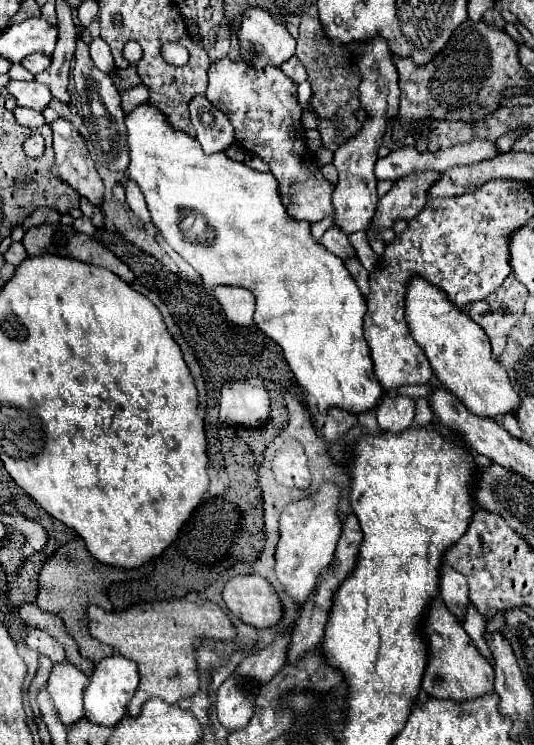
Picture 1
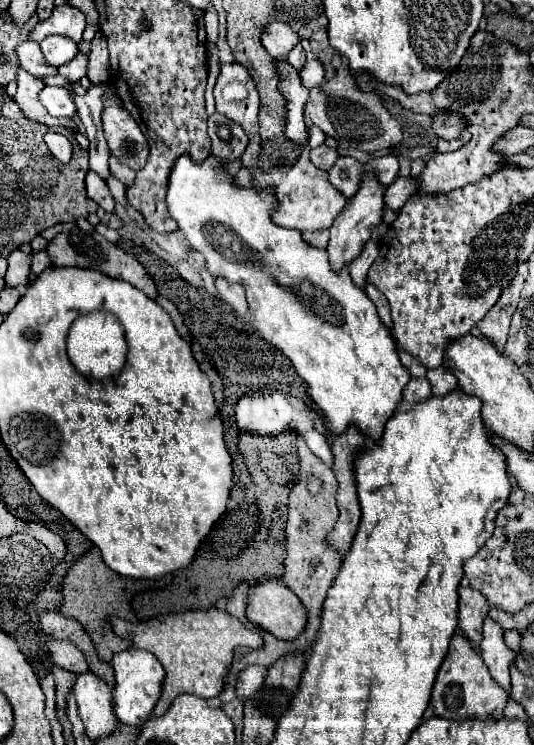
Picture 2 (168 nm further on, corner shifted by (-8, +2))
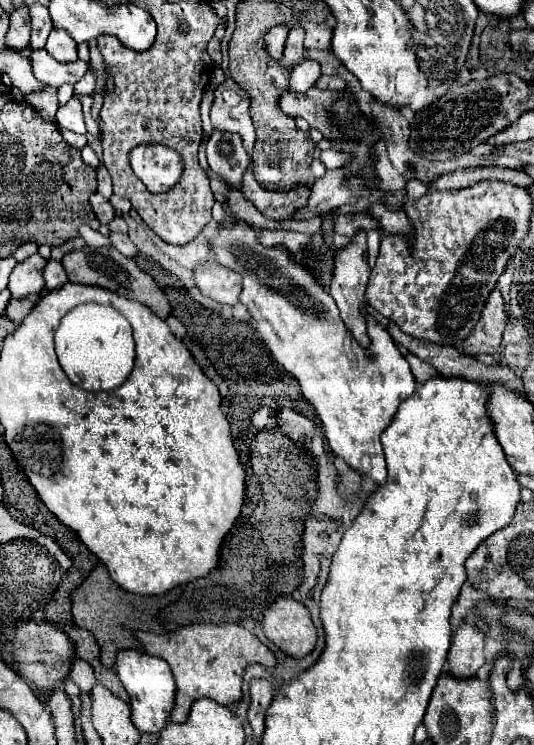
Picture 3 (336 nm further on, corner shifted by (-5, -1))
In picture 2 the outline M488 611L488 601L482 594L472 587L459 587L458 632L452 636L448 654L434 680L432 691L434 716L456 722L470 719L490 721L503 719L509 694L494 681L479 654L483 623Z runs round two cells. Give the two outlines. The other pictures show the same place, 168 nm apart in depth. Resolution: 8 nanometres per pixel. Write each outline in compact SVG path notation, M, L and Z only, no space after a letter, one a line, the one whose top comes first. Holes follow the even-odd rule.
M459 587L458 631L468 639L475 651L480 652L483 623L489 611L489 604L482 594L472 587Z
M458 631L452 636L448 654L434 680L432 708L434 716L449 721L464 722L470 719L499 721L503 719L509 694L494 681L479 652Z

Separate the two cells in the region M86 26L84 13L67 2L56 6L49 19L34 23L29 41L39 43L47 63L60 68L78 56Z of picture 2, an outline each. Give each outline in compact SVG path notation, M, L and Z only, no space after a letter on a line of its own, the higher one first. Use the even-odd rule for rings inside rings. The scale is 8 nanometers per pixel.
M70 2L56 6L52 16L42 22L34 23L33 31L29 35L29 41L39 43L48 35L66 35L66 38L75 40L81 44L82 33L87 26L86 16L78 7Z
M48 35L39 45L47 63L56 68L71 63L80 52L80 45L66 35Z

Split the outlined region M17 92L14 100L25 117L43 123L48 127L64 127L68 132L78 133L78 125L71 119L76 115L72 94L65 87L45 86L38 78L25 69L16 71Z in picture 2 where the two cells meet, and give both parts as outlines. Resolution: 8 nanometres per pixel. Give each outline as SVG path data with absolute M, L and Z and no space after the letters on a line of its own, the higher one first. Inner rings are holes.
M18 68L16 71L17 92L14 100L18 103L25 117L32 121L43 123L48 127L64 127L68 132L78 133L78 125L71 118L59 118L49 115L44 105L39 101L39 94L45 86L42 78L38 78L25 69Z
M44 86L39 101L53 117L72 118L77 113L72 94L64 86Z

